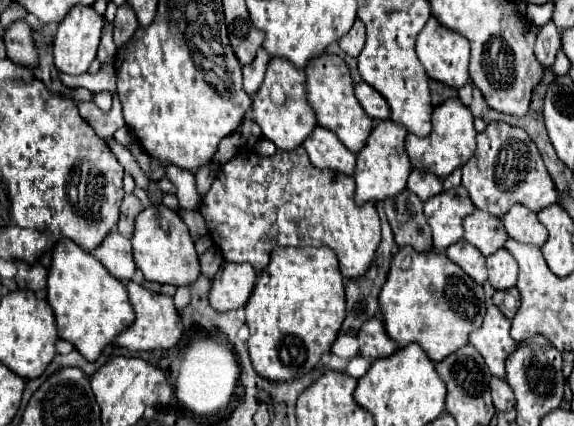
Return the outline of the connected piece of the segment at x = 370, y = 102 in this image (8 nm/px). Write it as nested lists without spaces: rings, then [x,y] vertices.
[[[362,81],[362,83],[354,85],[354,93],[356,93],[356,99],[360,101],[360,105],[364,107],[364,111],[372,119],[388,119],[390,117],[390,109],[388,109],[384,97],[378,95],[376,89],[372,89],[370,85],[366,85]]]

